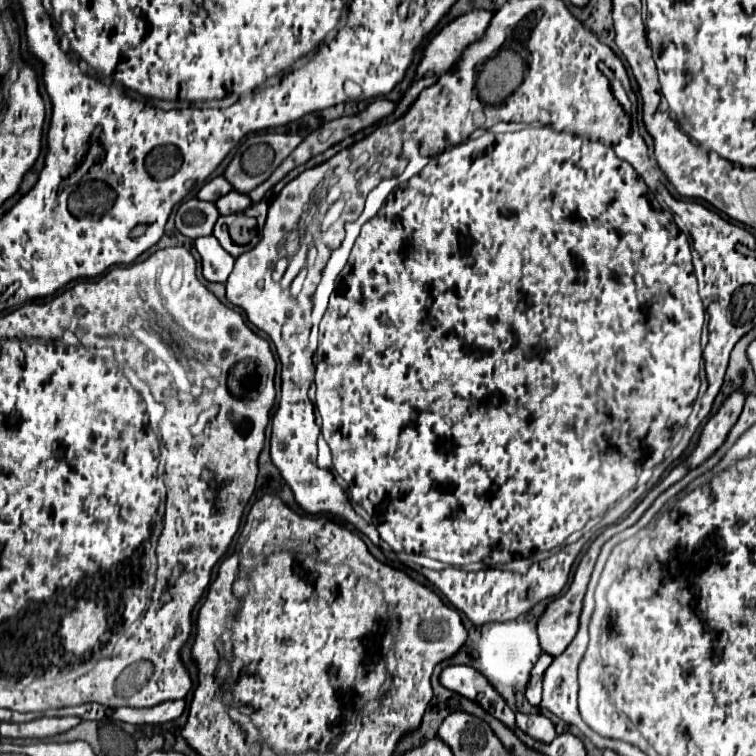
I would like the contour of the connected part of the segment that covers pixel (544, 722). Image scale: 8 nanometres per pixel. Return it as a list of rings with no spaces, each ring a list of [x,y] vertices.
[[[517,712],[517,728],[521,728],[525,734],[533,736],[535,740],[541,740],[543,744],[549,744],[557,736],[553,724],[541,714],[521,714],[521,712]]]

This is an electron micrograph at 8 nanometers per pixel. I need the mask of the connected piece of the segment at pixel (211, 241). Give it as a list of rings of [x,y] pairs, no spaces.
[[[213,236],[197,238],[195,248],[201,256],[201,268],[207,282],[225,282],[233,270],[235,258],[229,256]]]

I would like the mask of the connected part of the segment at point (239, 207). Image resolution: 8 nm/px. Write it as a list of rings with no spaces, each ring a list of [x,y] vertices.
[[[229,192],[229,194],[225,194],[225,196],[221,196],[217,202],[217,212],[221,214],[221,216],[225,216],[225,214],[235,214],[235,212],[243,212],[243,210],[247,210],[253,202],[249,200],[249,196],[247,194],[239,194],[239,192]]]

